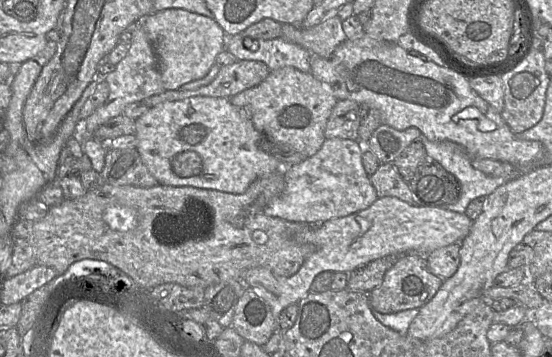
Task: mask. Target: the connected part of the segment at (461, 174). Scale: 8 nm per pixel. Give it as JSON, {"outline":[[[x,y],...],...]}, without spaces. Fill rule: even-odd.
{"outline":[[[422,133],[419,138],[425,147],[428,160],[438,162],[459,182],[460,195],[453,204],[440,206],[442,209],[465,214],[469,203],[478,197],[489,196],[496,188],[510,181],[502,177],[492,177],[475,169],[471,158],[457,143],[430,141]]]}

